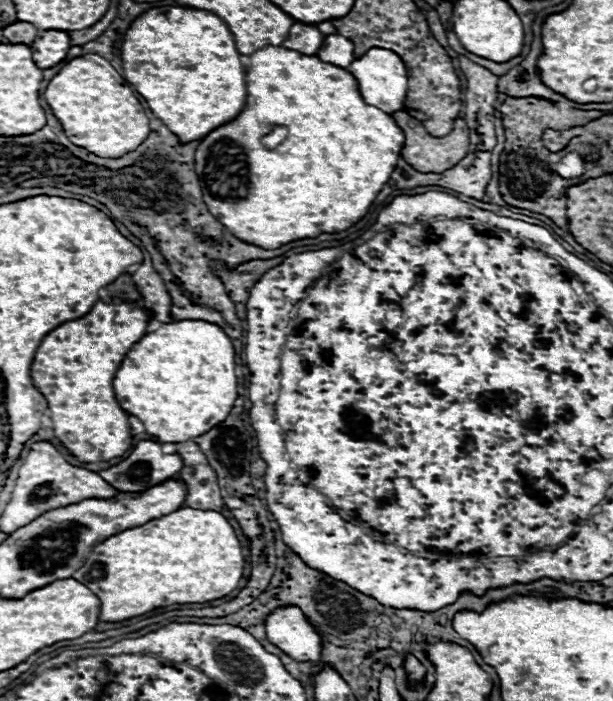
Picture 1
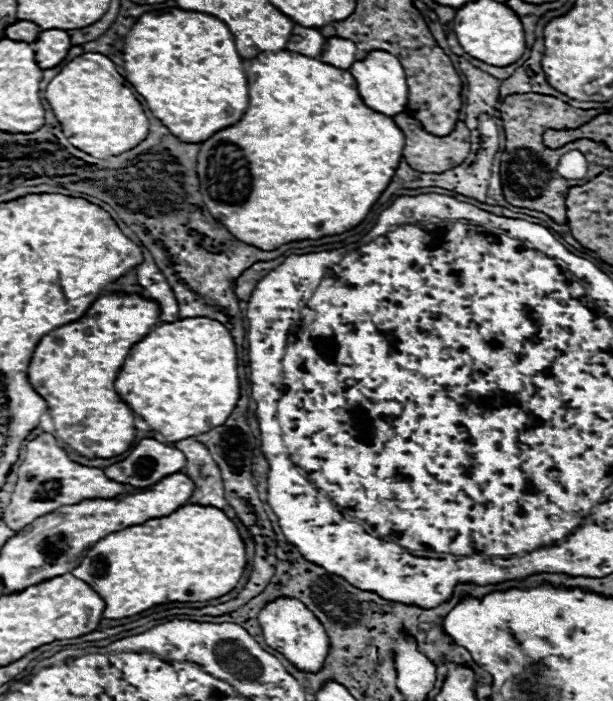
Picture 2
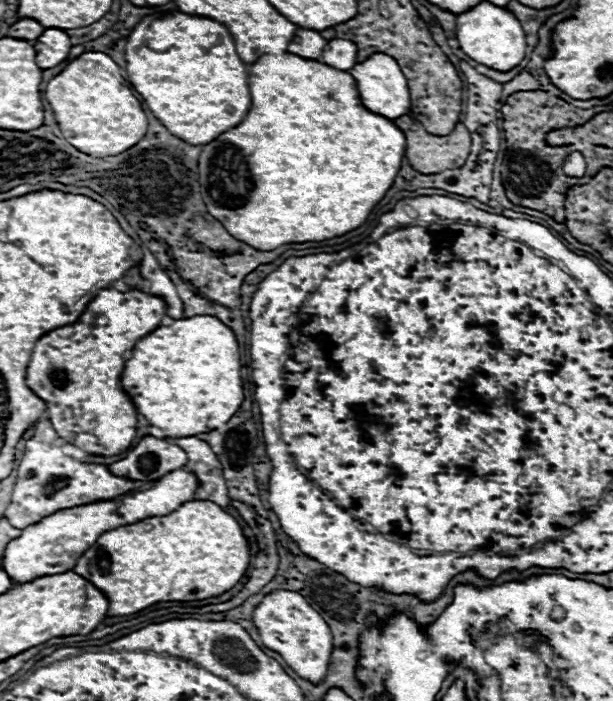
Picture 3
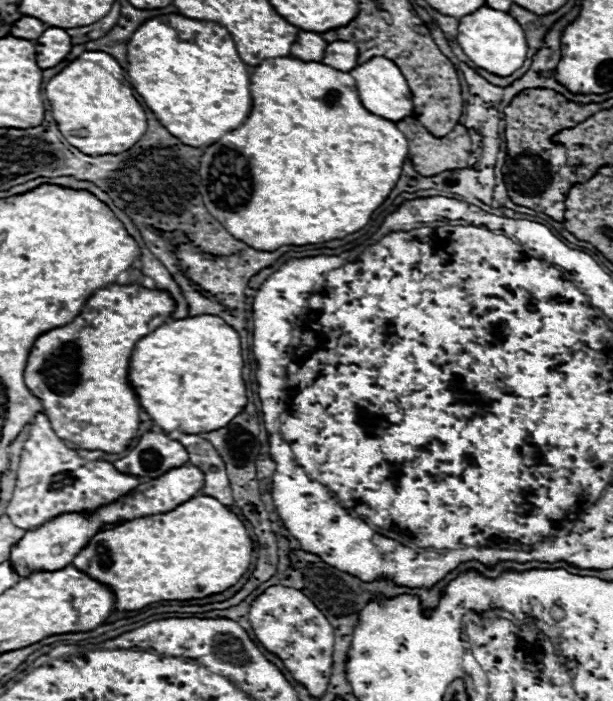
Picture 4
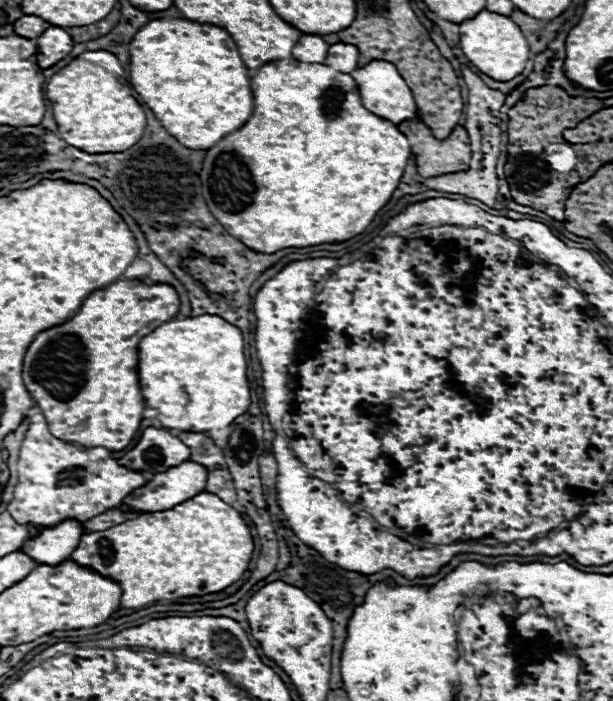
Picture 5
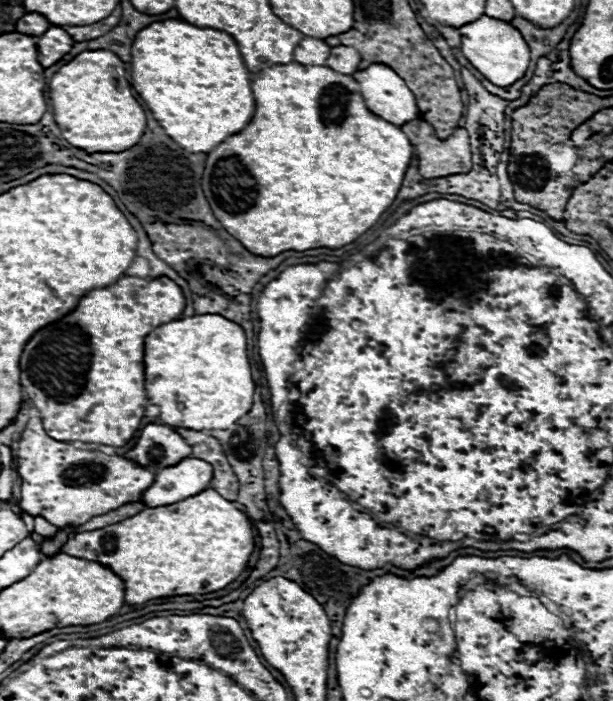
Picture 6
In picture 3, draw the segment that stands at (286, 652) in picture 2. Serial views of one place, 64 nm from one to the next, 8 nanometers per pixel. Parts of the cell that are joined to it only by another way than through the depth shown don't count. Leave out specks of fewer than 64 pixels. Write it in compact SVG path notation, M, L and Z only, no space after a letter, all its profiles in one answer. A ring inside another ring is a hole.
M274 590L272 594L266 594L264 600L256 606L252 620L262 644L278 652L300 678L310 680L312 684L326 678L328 658L332 654L332 634L324 618L320 618L320 614L312 610L312 606L308 606L302 594L288 590Z

